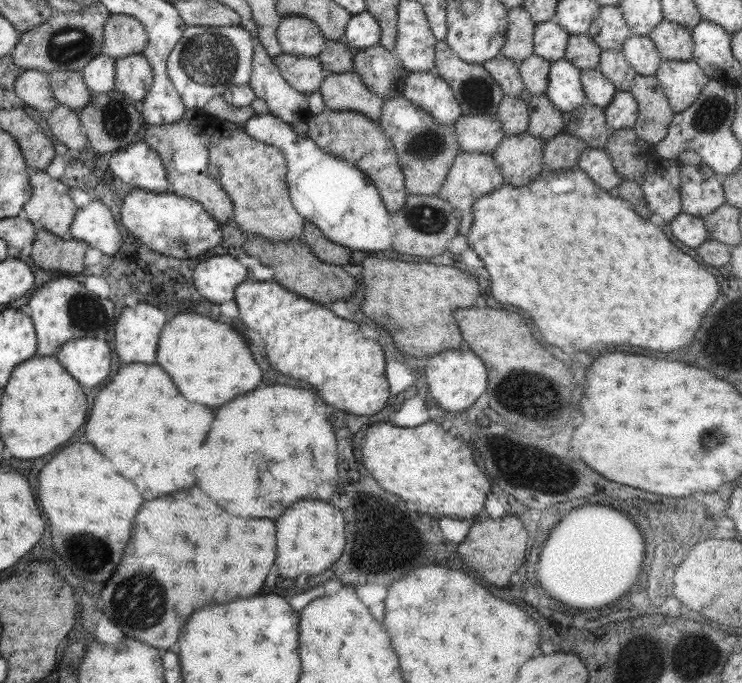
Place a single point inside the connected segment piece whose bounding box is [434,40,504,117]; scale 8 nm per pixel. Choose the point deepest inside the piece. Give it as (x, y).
(476, 92)

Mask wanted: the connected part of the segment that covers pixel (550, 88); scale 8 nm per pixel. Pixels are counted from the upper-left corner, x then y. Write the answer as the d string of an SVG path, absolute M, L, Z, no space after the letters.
M564 59L550 64L544 95L561 112L571 112L586 103L580 83L580 70Z

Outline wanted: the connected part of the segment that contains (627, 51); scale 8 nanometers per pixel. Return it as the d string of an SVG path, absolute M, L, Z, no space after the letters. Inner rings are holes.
M629 34L619 50L637 75L654 76L660 65L661 58L648 35Z

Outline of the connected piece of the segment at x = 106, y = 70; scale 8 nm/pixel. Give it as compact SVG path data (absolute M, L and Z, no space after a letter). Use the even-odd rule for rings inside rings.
M97 55L79 73L91 94L109 93L114 90L114 59Z

